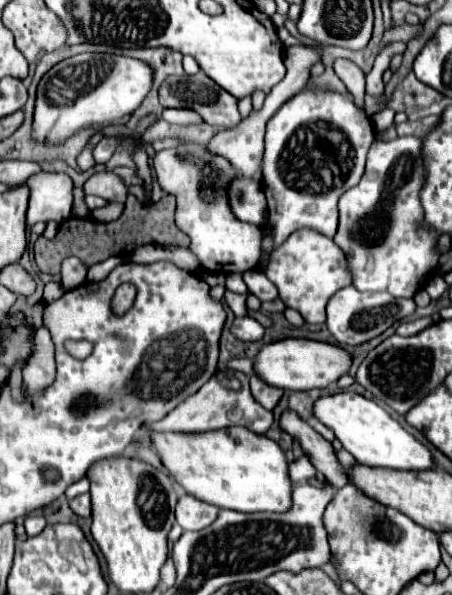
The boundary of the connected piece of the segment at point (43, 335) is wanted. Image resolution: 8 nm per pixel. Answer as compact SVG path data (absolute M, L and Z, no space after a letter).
M42 325L36 332L36 342L28 364L24 366L24 386L32 394L44 390L50 382L54 382L56 364L54 364L54 344L50 332Z

